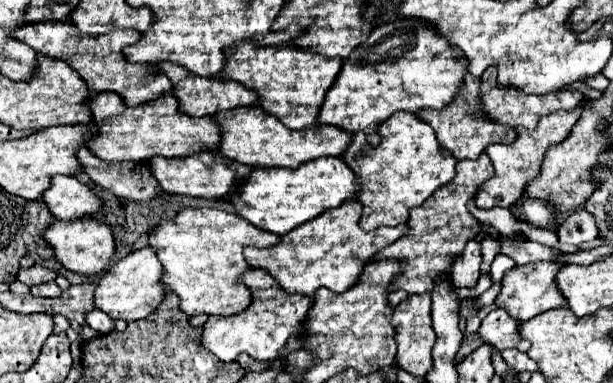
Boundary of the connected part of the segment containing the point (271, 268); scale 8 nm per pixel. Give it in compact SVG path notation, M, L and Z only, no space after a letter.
M346 200L338 208L330 208L314 220L308 220L306 224L294 228L270 248L246 248L244 260L250 268L260 268L268 272L280 284L280 288L290 294L298 292L312 296L320 286L332 292L344 292L346 288L354 286L358 272L362 272L362 266L366 266L374 254L378 254L384 246L396 242L408 232L406 224L398 224L396 228L362 232L362 228L358 228L360 214L362 204L358 204L356 200Z

